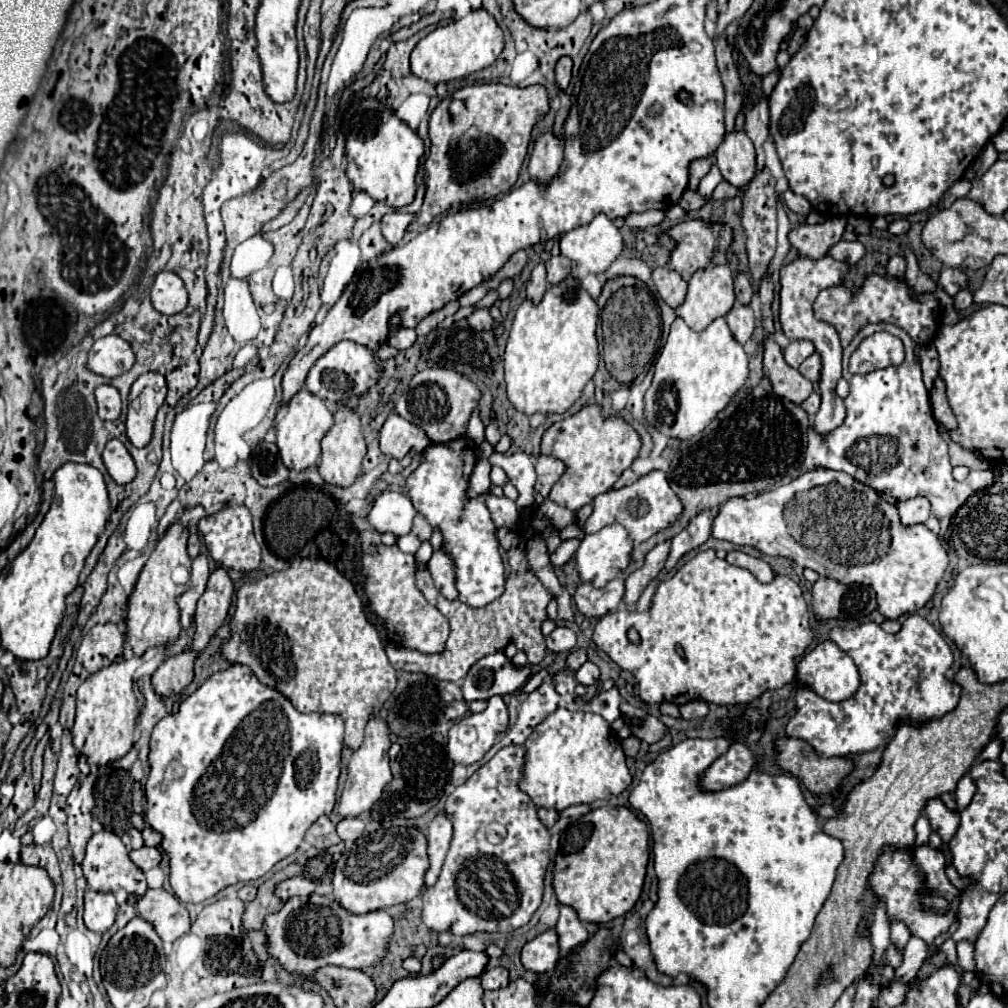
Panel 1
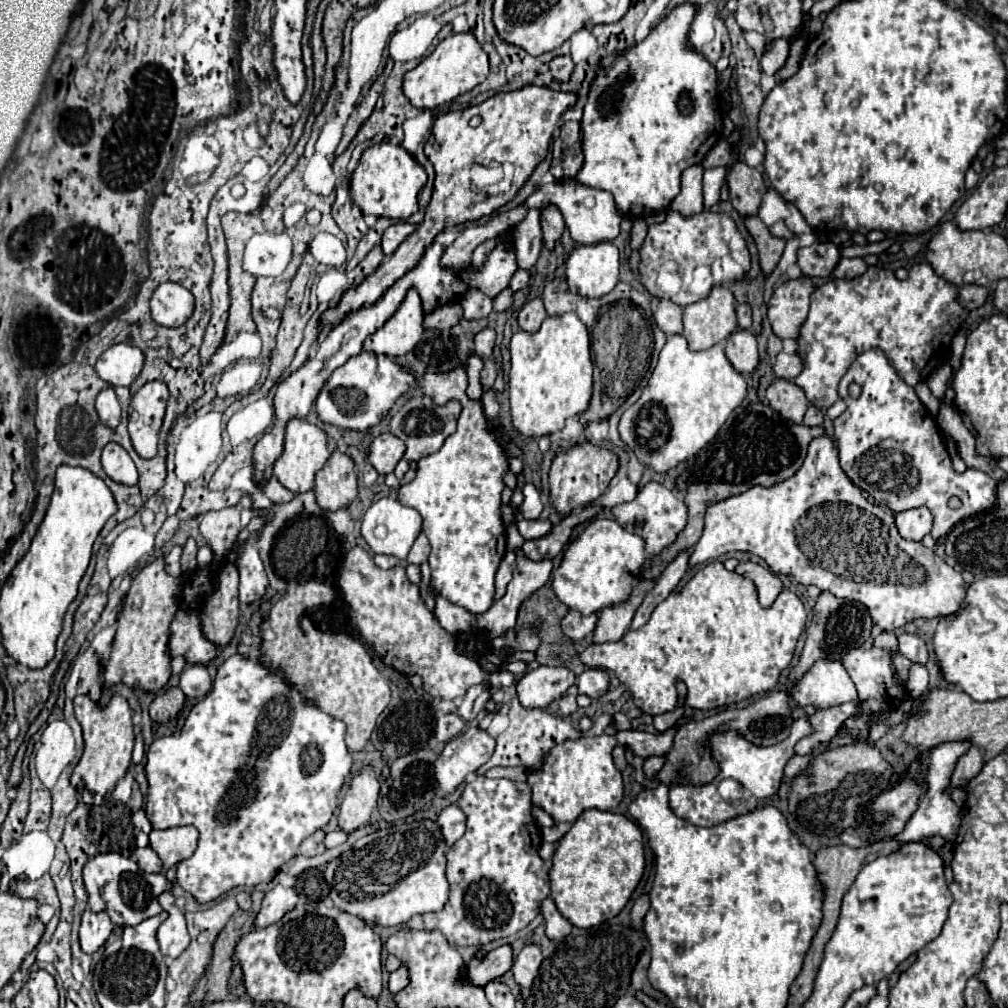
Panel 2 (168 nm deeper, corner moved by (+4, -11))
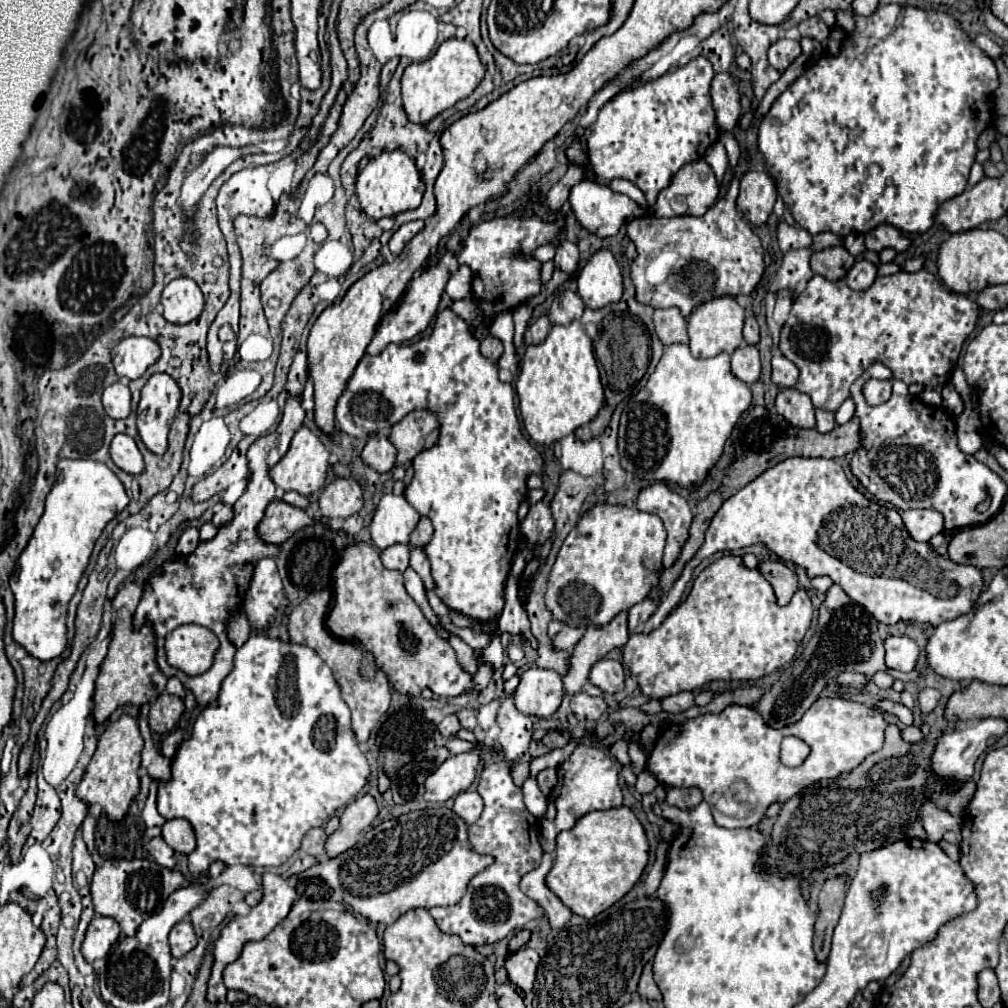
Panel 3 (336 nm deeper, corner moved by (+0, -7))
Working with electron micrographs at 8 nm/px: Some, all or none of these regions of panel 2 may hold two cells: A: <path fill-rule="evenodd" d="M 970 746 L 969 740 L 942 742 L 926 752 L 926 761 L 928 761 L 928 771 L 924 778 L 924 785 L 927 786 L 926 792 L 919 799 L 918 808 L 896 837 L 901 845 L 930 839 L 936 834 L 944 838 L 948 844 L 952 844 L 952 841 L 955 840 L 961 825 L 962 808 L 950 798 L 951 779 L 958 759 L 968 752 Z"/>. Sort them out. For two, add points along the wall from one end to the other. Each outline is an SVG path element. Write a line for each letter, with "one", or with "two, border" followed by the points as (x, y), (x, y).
A: one

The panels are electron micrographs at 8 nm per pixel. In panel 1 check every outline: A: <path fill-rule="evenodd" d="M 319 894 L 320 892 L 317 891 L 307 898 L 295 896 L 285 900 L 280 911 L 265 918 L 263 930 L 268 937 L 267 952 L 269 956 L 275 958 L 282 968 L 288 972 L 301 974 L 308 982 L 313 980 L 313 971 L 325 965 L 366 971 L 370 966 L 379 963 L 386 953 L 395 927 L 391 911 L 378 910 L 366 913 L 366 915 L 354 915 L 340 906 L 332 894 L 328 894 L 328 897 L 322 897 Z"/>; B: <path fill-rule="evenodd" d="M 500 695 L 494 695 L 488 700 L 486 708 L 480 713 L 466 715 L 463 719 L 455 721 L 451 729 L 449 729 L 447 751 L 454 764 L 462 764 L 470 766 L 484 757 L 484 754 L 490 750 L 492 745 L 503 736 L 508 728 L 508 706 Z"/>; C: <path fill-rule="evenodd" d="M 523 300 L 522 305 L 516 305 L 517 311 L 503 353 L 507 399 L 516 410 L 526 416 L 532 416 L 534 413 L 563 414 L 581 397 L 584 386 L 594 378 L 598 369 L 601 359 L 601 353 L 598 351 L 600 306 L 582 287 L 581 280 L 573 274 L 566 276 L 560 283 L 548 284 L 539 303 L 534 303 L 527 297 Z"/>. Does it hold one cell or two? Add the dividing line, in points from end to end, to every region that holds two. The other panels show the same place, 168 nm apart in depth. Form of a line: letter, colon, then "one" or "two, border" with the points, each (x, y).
A: one
B: one
C: one

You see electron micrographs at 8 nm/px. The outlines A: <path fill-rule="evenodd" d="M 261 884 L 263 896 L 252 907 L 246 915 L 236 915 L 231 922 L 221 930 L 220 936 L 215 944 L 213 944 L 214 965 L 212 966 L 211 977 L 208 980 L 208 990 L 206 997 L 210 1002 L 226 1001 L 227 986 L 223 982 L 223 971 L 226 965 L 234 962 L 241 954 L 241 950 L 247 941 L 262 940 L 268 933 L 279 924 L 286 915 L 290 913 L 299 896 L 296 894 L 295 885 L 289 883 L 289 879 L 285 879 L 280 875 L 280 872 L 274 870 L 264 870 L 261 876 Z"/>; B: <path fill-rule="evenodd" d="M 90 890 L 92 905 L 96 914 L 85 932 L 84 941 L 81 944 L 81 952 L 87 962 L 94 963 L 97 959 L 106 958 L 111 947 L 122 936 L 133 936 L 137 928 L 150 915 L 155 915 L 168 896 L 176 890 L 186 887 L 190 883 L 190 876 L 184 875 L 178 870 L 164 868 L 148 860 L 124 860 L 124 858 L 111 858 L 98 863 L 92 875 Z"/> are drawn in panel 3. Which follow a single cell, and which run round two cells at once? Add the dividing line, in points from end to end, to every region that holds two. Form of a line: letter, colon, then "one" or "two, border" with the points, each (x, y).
A: one
B: two, border (101, 916), (110, 916), (118, 924), (122, 935)

